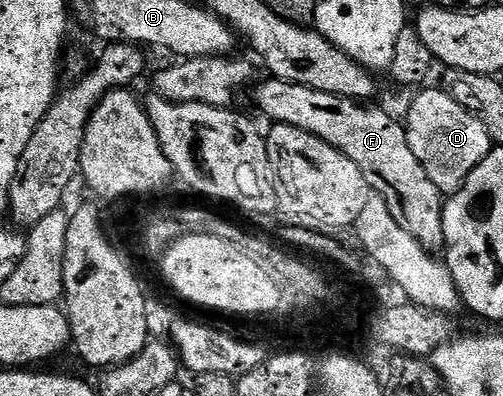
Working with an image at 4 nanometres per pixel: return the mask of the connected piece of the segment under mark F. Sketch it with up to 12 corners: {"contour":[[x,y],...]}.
{"contour":[[256,84],[268,122],[353,159],[393,219],[444,252],[445,197],[375,103]]}

